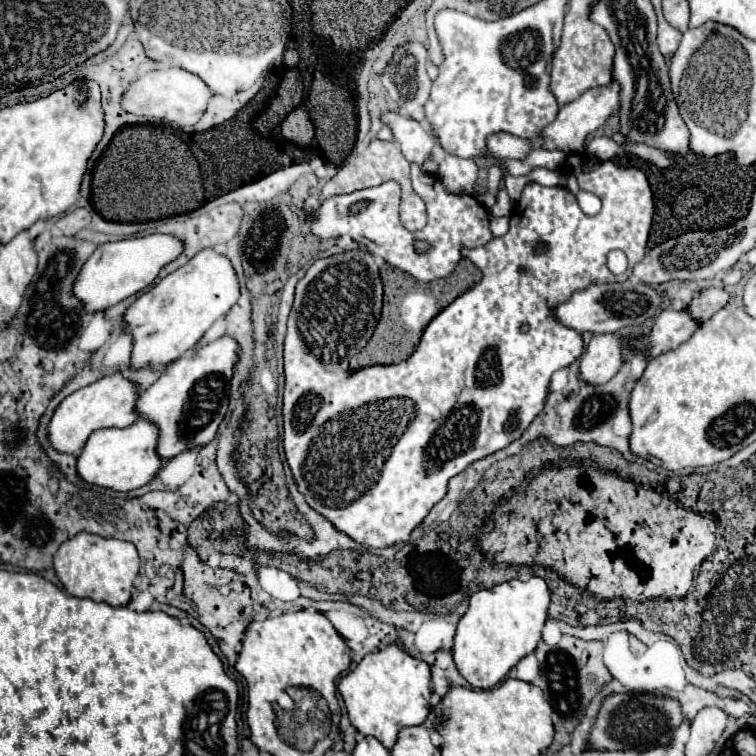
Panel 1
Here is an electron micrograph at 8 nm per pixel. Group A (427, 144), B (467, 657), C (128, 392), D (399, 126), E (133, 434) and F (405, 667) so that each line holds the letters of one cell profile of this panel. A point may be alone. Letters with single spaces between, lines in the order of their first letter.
A D
B
C
E
F

